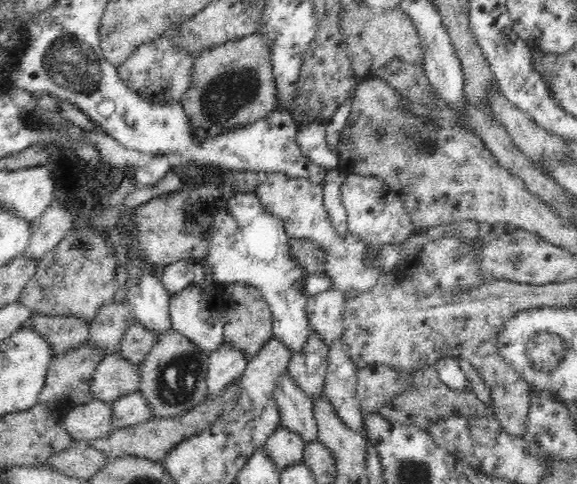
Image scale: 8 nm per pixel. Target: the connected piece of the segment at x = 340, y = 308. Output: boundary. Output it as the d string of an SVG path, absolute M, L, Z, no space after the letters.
M339 290L308 296L305 310L310 327L329 346L344 334L345 297Z

